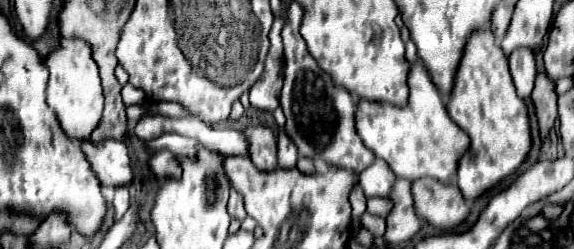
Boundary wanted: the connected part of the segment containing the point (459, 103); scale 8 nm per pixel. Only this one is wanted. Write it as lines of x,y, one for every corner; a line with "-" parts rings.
481,31
467,43
463,61
455,77
455,89
447,103
447,111
471,139
467,159
459,161
457,185
463,191
465,199
475,201
505,177
515,173
527,159
533,143
529,107
515,93
507,55
501,51
501,47
495,45
491,31

